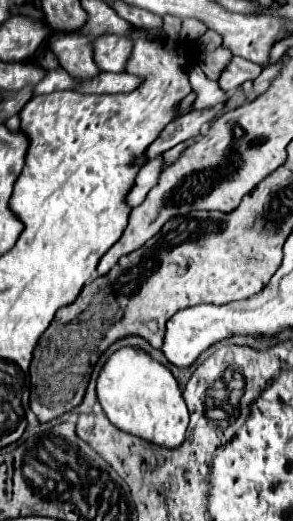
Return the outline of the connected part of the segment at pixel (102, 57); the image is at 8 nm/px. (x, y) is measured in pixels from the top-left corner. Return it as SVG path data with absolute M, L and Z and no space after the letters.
M99 35L93 43L93 61L101 71L121 73L131 57L133 41L123 35Z

